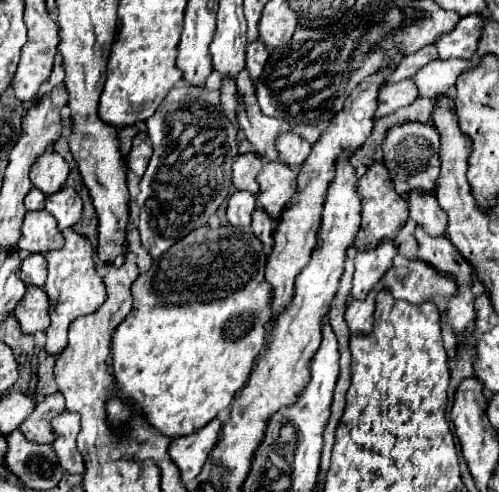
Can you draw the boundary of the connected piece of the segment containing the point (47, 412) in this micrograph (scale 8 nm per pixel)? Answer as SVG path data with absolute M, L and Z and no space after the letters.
M60 392L46 396L40 400L34 408L34 412L20 424L20 432L26 436L26 440L36 444L50 444L52 442L52 430L50 420L64 410L64 396Z

